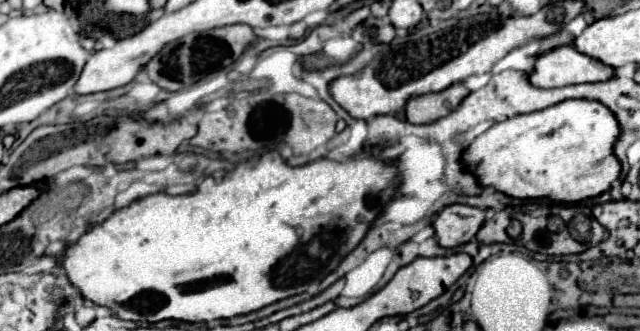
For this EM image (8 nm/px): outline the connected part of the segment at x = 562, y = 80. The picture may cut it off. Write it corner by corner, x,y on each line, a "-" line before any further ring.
560,45
536,57
528,79
534,87
552,89
576,83
606,81
612,77
612,73
612,67
578,53
572,45

